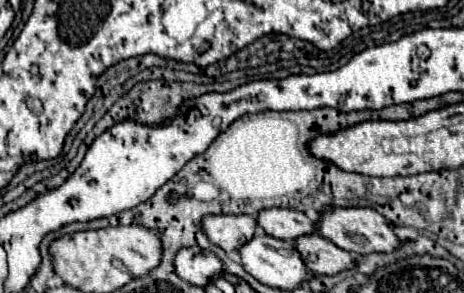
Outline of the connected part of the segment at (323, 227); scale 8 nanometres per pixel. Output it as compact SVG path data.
M351 207L351 209L341 209L337 211L323 211L323 219L317 223L317 231L333 241L337 247L355 253L355 255L367 255L367 253L391 253L403 245L403 241L395 235L393 225L377 211L371 207Z

